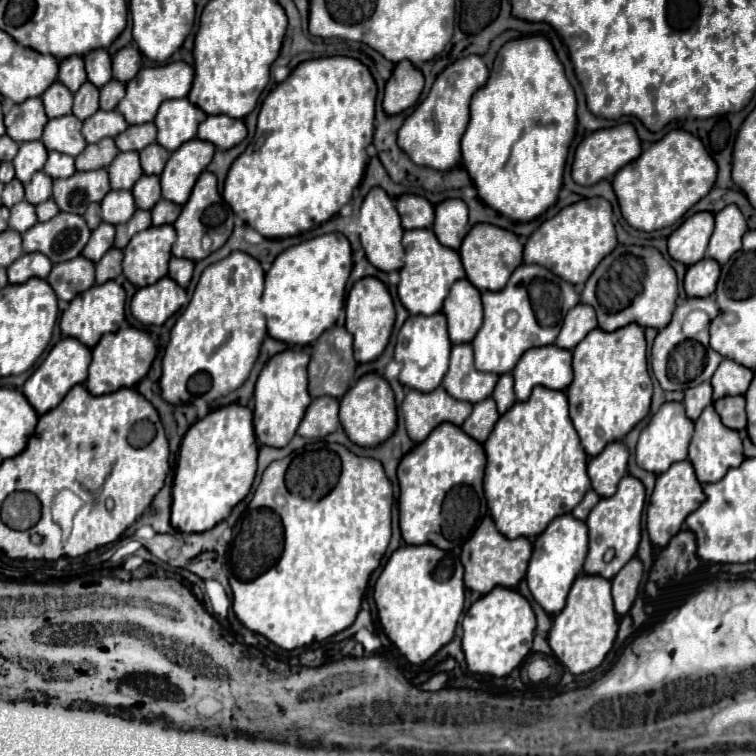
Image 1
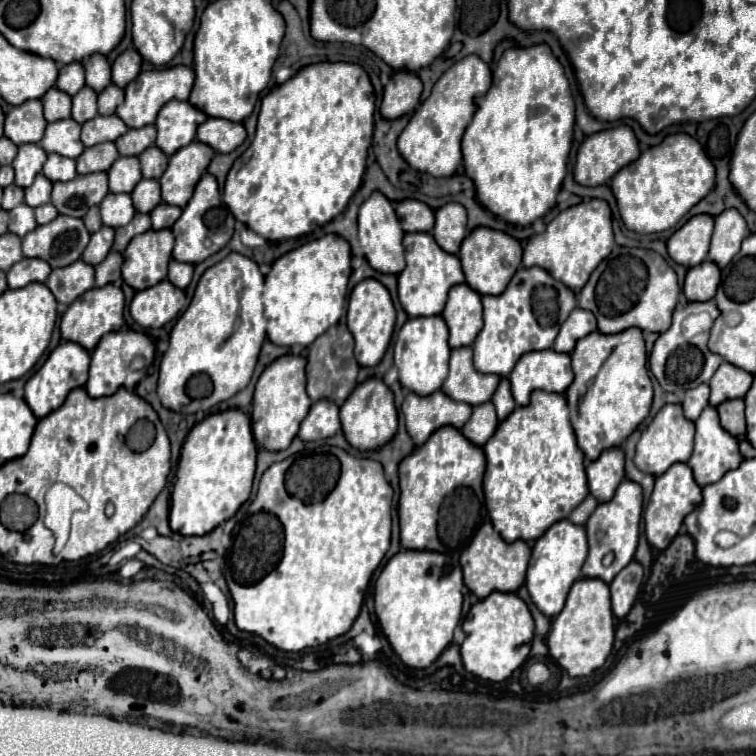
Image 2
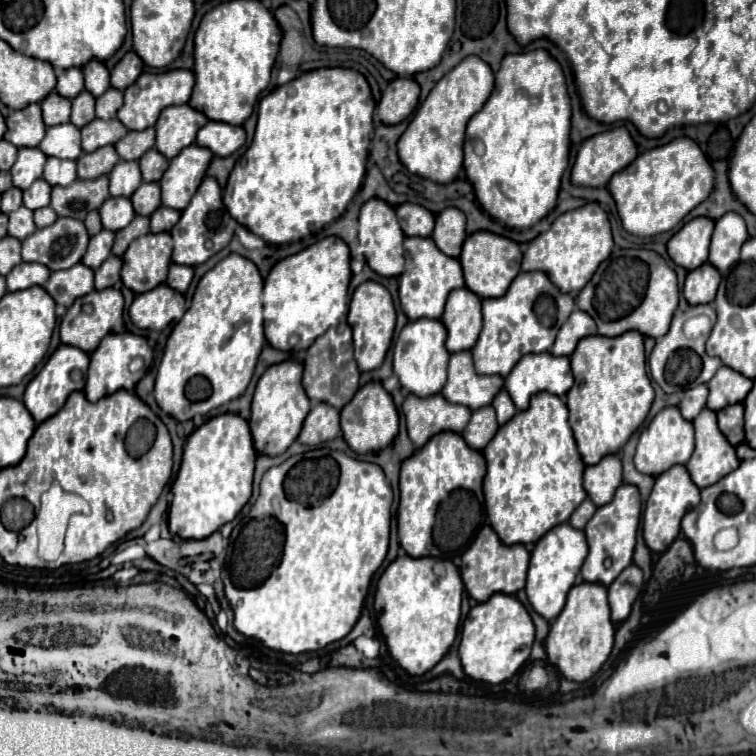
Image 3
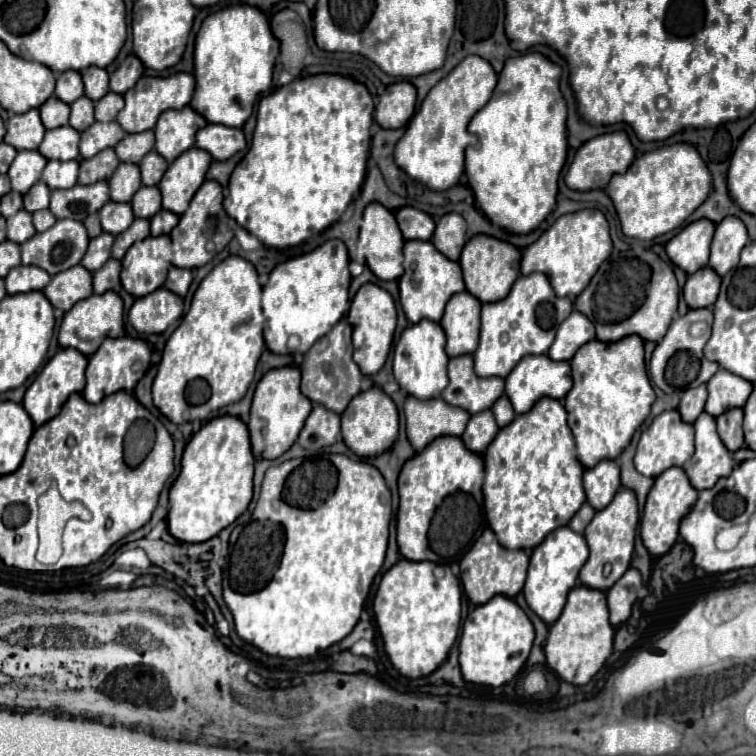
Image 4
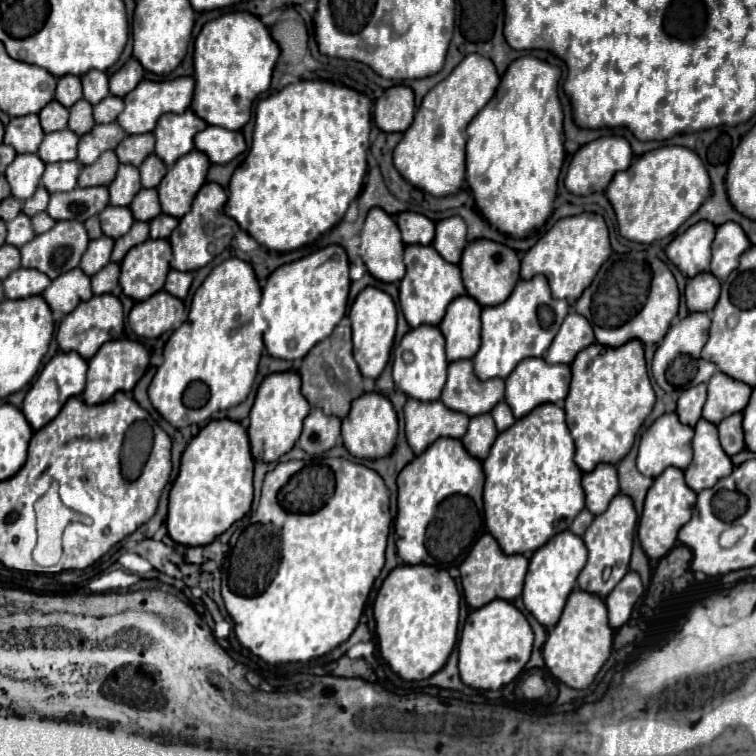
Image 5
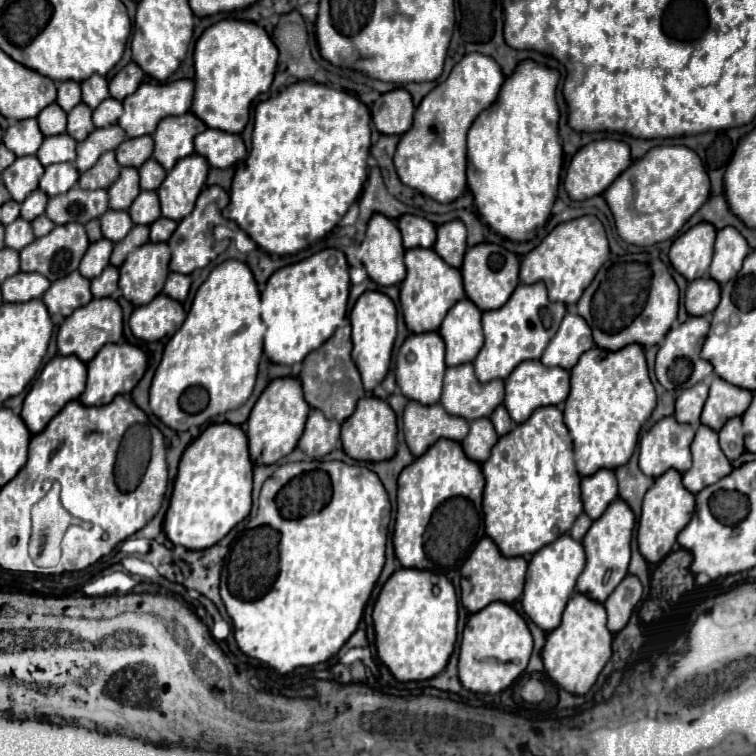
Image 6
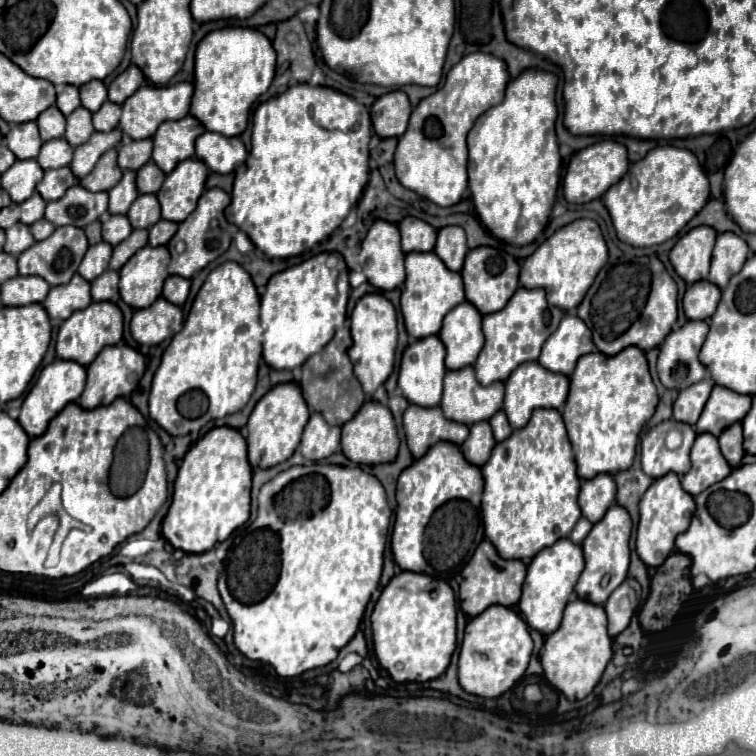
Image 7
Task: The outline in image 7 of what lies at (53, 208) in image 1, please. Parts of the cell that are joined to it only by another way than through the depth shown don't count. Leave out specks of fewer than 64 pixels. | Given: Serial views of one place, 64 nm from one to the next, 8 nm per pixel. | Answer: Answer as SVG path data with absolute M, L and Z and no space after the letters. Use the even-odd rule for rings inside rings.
M38 220L38 222L34 222L32 226L30 226L30 230L32 230L32 234L34 234L34 238L36 240L44 240L44 238L48 238L48 234L52 234L52 230L54 230L54 226L48 222L48 220Z

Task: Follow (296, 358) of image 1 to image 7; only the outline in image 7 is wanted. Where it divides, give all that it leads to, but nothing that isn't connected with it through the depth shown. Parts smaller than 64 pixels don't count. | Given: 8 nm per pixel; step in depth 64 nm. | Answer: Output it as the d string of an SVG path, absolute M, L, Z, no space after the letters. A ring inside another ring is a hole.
M294 382L274 386L256 404L256 408L252 410L248 424L246 424L246 428L248 428L246 442L248 442L250 466L252 468L272 468L272 466L286 462L294 454L294 450L300 442L300 436L302 436L302 430L304 430L308 418L310 418L308 406L302 398L300 388Z

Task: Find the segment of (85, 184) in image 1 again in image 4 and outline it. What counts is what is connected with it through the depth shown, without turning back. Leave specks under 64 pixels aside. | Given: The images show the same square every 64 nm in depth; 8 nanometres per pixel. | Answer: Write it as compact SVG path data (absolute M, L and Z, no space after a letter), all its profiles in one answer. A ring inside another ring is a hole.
M104 180L90 186L76 184L70 190L54 190L50 196L50 210L56 218L72 218L84 222L88 214L98 212L108 200L110 194Z

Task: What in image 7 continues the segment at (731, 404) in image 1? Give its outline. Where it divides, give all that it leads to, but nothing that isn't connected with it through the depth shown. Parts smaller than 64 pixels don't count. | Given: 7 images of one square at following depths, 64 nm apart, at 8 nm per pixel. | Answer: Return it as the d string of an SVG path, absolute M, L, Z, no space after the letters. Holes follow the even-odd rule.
M734 424L728 430L722 432L722 436L718 438L720 442L720 450L724 454L724 458L728 460L728 464L732 468L736 468L744 456L744 448L742 448L742 426Z

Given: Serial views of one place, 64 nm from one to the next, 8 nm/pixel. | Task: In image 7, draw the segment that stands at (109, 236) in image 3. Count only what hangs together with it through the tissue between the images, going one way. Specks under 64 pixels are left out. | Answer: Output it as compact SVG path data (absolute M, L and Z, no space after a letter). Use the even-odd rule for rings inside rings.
M100 242L100 244L90 246L80 268L78 268L78 274L84 280L92 282L94 278L98 278L108 268L110 256L112 256L112 246L108 246L108 242Z

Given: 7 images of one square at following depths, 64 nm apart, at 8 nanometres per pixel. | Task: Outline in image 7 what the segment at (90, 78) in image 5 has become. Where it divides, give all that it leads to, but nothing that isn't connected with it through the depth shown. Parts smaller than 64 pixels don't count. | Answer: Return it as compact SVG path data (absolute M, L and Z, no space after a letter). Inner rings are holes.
M92 80L80 86L80 102L86 110L96 112L106 102L106 86L100 80Z

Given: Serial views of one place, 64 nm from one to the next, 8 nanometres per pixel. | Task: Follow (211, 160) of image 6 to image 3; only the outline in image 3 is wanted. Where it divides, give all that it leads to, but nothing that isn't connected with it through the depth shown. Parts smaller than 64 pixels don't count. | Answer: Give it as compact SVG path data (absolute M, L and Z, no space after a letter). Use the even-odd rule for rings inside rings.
M208 122L198 130L196 144L212 150L216 156L226 158L246 142L246 134L242 126L232 126L224 122Z

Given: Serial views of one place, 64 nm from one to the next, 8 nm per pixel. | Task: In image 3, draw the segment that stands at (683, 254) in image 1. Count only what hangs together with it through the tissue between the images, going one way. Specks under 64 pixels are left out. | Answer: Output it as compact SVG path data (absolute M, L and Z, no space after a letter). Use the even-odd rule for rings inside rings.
M694 218L688 224L682 226L680 232L676 232L666 248L668 256L674 264L696 270L696 266L702 266L708 260L708 246L714 232L714 220L710 218Z

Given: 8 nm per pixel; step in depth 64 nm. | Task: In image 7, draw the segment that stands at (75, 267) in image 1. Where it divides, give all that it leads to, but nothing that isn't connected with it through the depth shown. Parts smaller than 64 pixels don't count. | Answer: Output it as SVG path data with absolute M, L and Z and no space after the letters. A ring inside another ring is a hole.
M74 274L68 284L50 288L48 298L42 302L42 306L50 318L66 320L72 316L72 312L84 310L90 302L90 282L80 278L80 274Z

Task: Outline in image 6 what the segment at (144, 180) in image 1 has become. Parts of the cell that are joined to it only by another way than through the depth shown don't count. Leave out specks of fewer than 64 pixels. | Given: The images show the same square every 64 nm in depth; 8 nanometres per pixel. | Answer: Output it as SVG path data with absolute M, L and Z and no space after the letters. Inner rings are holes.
M142 190L138 194L138 198L132 202L128 214L130 214L130 218L132 218L134 224L148 226L148 224L156 222L156 218L160 218L160 202L158 202L156 192Z

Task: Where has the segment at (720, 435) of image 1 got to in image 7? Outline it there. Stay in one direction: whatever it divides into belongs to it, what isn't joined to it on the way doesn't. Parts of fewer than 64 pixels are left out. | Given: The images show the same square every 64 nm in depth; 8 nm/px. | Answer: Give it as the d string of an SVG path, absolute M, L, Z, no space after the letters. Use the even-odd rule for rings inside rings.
M712 434L696 436L690 460L692 468L686 476L682 476L682 488L692 496L698 496L708 486L724 480L732 470L718 448L718 438Z

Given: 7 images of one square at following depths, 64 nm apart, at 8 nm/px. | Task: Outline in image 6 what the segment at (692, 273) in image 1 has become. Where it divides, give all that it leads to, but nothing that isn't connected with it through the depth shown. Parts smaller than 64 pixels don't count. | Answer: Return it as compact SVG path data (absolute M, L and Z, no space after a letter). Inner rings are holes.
M698 278L688 284L684 306L688 316L706 316L714 312L720 302L720 286L712 278Z

